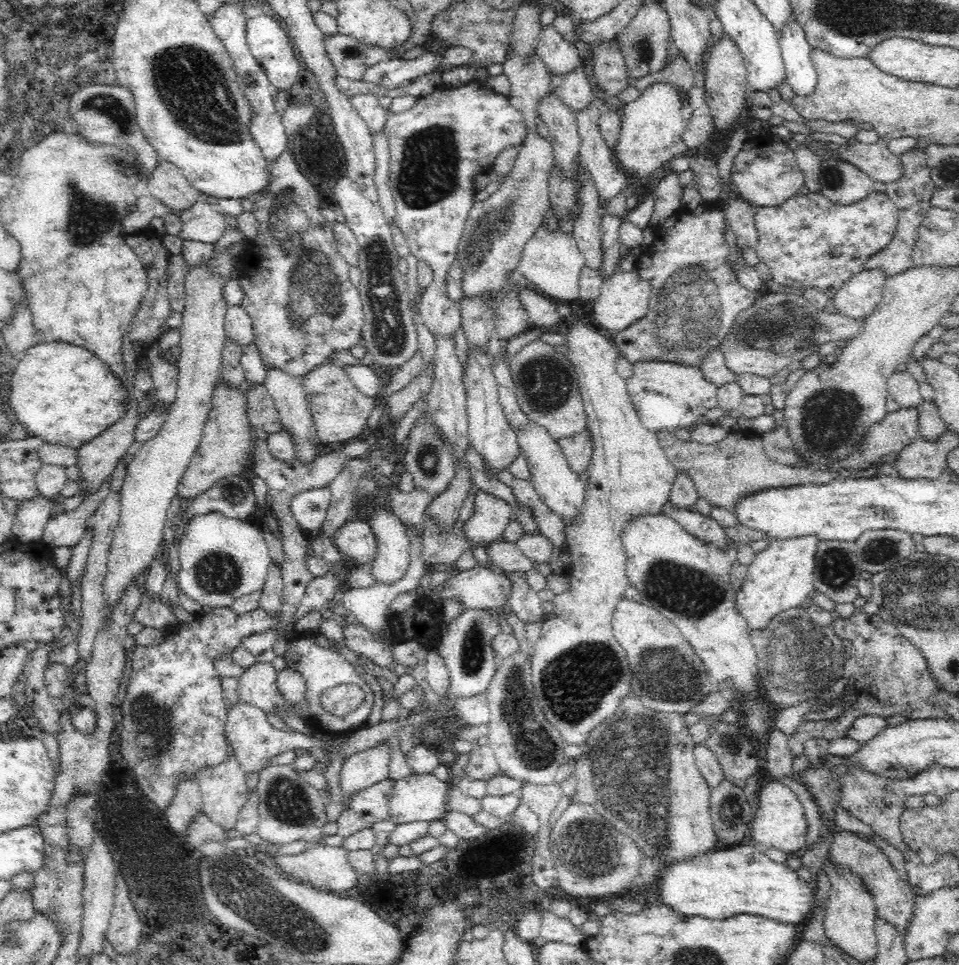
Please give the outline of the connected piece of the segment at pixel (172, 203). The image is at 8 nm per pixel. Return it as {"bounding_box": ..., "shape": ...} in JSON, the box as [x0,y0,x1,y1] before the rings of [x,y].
{"bounding_box":[147,161,201,213],"shape":[[[160,161],[147,180],[147,189],[172,213],[188,210],[201,199],[201,192],[170,162]]]}

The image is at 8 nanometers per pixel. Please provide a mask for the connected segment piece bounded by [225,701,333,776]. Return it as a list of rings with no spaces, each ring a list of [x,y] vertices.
[[[242,701],[234,704],[227,712],[225,736],[227,736],[230,749],[236,755],[236,759],[238,759],[238,763],[240,763],[240,767],[242,767],[246,776],[250,772],[260,772],[269,765],[269,760],[273,756],[278,756],[278,754],[282,754],[287,750],[298,748],[308,750],[312,746],[316,746],[316,748],[321,748],[328,754],[333,749],[333,739],[330,739],[327,743],[322,743],[318,739],[314,739],[313,735],[308,736],[296,731],[287,732],[286,730],[277,729],[266,719],[266,713]]]

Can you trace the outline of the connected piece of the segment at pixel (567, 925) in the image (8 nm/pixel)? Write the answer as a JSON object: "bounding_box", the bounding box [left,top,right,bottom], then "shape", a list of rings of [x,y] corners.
{"bounding_box":[538,912,591,948],"shape":[[[544,912],[541,913],[538,936],[546,938],[547,942],[568,943],[580,948],[582,948],[585,940],[591,937],[584,935],[580,926],[572,925],[568,918],[557,917],[551,912],[548,915]]]}

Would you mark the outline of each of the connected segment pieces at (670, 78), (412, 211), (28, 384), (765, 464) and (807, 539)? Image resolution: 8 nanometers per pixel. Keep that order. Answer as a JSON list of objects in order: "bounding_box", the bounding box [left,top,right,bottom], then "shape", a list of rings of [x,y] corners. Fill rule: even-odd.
[{"bounding_box":[628,50,695,93],"shape":[[[676,50],[671,56],[671,61],[665,65],[661,72],[650,73],[644,78],[629,78],[628,85],[634,87],[640,93],[644,92],[652,84],[658,82],[664,84],[676,85],[680,91],[686,93],[693,86],[695,72],[688,65],[688,61],[684,59],[682,51]]]},{"bounding_box":[383,80,528,337],"shape":[[[474,80],[466,85],[460,87],[448,87],[444,86],[436,92],[432,92],[424,97],[418,97],[414,106],[410,107],[410,110],[394,114],[388,113],[386,116],[385,128],[383,129],[386,135],[388,135],[388,143],[390,143],[390,165],[389,165],[389,178],[388,184],[392,191],[392,196],[394,197],[395,207],[397,215],[395,220],[397,226],[402,231],[412,255],[414,255],[418,261],[422,260],[433,270],[432,282],[425,288],[424,293],[421,295],[421,300],[419,303],[419,310],[422,316],[423,322],[429,328],[432,335],[446,335],[446,337],[454,337],[454,334],[458,328],[461,327],[461,314],[459,311],[459,306],[457,301],[452,301],[448,297],[446,292],[446,276],[448,270],[457,261],[457,255],[459,250],[459,243],[461,242],[463,236],[464,226],[468,218],[471,206],[475,203],[474,192],[476,191],[474,179],[478,174],[484,174],[491,171],[494,160],[504,151],[510,149],[511,147],[519,147],[524,140],[524,136],[528,133],[528,128],[526,127],[525,120],[523,120],[521,112],[517,110],[510,103],[508,96],[497,94],[494,90],[488,88],[485,82],[480,80]]]},{"bounding_box":[10,341,129,448],"shape":[[[64,341],[33,344],[20,355],[10,382],[10,406],[30,437],[78,448],[118,422],[129,402],[129,390],[105,363],[86,347]]]},{"bounding_box":[656,431,852,512],"shape":[[[741,431],[728,433],[715,444],[678,440],[678,437],[672,432],[656,432],[656,436],[670,462],[694,481],[698,496],[706,498],[712,506],[722,506],[730,512],[733,512],[740,497],[759,490],[808,483],[826,484],[852,473],[852,468],[842,470],[840,473],[823,471],[815,467],[794,467],[780,464],[767,454],[760,436],[745,434]]]},{"bounding_box":[736,536,817,630],"shape":[[[802,536],[800,538],[771,538],[766,550],[756,554],[754,561],[747,566],[747,576],[740,590],[736,592],[736,607],[740,615],[746,619],[749,630],[765,630],[766,626],[783,611],[801,607],[802,603],[816,590],[813,585],[817,536]]]}]

